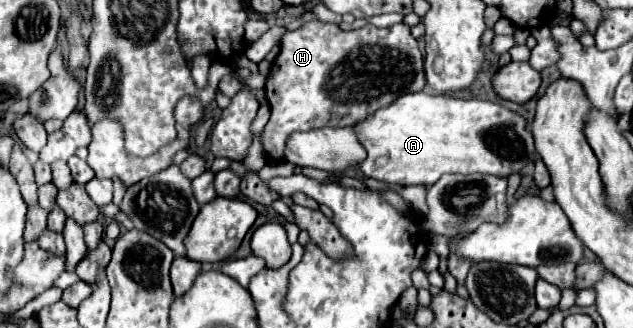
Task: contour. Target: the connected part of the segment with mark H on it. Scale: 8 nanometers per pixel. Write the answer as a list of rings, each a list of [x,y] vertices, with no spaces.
[[[319,20],[307,22],[301,28],[285,34],[285,38],[281,40],[281,52],[273,60],[271,72],[267,76],[265,94],[271,108],[271,118],[261,132],[265,158],[269,162],[285,160],[285,142],[293,132],[309,132],[325,126],[353,126],[361,122],[361,118],[369,118],[369,114],[389,106],[401,94],[419,92],[423,90],[423,86],[423,58],[417,48],[417,40],[411,36],[411,30],[405,22],[391,28],[375,28],[367,24],[357,30],[341,30],[337,24],[325,24]]]

